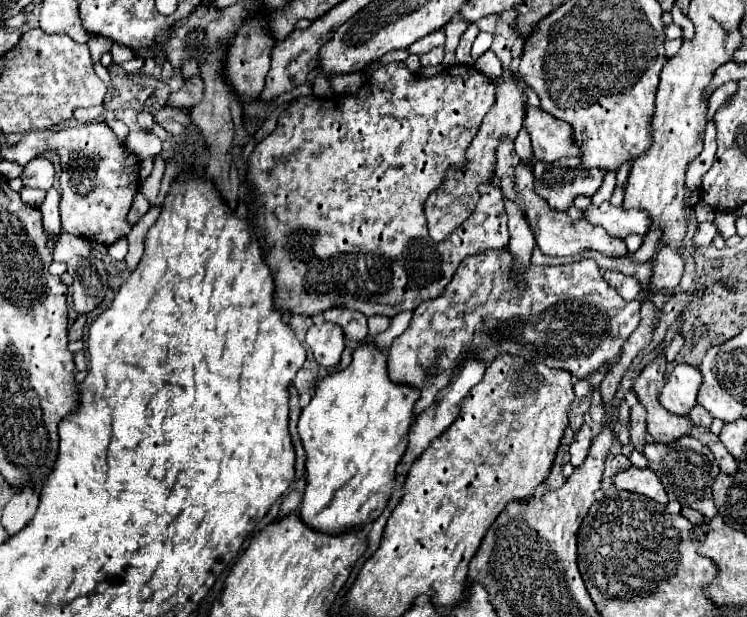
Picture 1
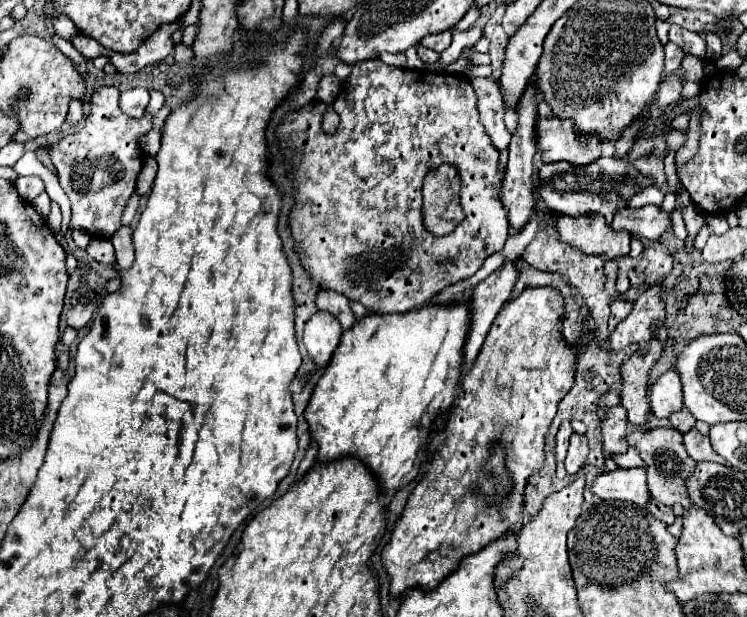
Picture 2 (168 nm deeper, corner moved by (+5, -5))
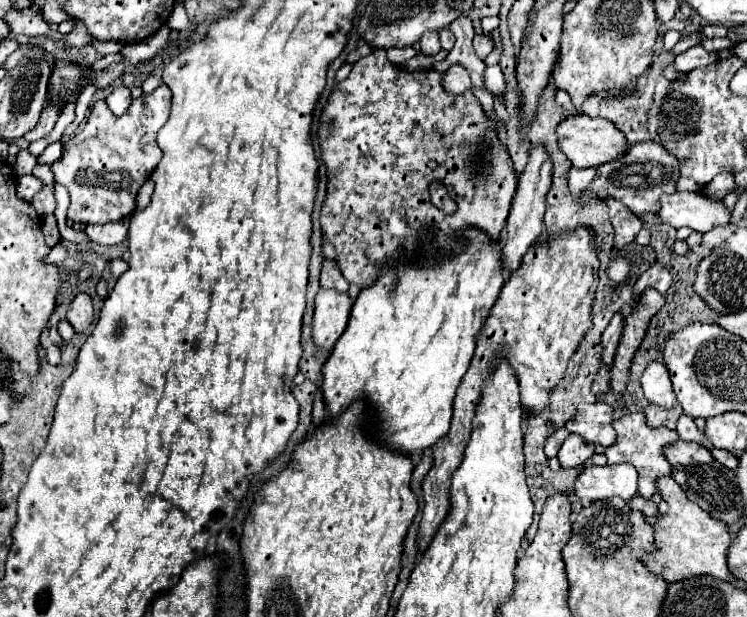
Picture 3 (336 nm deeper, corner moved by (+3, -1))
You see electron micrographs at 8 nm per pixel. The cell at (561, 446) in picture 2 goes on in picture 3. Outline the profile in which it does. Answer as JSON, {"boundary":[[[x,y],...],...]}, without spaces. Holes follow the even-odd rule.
{"boundary":[[[565,428],[555,430],[555,432],[547,438],[547,442],[545,442],[545,456],[547,456],[547,458],[555,456],[555,454],[559,452],[559,448],[561,448],[561,444],[565,442],[565,438],[567,438],[567,436],[569,436],[569,432],[567,432]]]}

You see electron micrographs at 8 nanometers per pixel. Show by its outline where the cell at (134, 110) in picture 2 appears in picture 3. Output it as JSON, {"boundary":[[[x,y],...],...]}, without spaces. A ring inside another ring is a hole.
{"boundary":[[[117,86],[113,88],[113,92],[107,96],[107,106],[119,116],[127,110],[127,106],[131,104],[131,92],[127,86]]]}

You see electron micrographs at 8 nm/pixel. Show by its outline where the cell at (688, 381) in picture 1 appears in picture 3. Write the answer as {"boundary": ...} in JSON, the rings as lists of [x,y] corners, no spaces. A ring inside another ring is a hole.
{"boundary":[[[649,362],[643,376],[641,376],[641,388],[645,392],[645,398],[649,402],[655,402],[663,408],[671,408],[675,404],[675,394],[671,388],[669,372],[661,362]]]}

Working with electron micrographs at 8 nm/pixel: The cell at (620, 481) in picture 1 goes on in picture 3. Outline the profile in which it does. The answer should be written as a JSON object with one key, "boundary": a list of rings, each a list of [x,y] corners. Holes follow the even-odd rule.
{"boundary":[[[629,464],[585,466],[575,480],[573,492],[587,500],[605,500],[613,496],[631,500],[637,496],[637,470]]]}

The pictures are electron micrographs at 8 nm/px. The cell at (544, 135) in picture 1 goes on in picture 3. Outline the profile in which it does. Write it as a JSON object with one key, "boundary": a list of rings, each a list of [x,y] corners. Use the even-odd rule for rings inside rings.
{"boundary":[[[575,114],[575,116],[569,116],[567,120],[563,120],[557,128],[557,138],[559,138],[561,152],[577,168],[591,168],[591,166],[615,162],[629,148],[623,132],[617,130],[613,122],[609,122],[605,118],[591,118],[591,116],[585,116],[585,114]]]}

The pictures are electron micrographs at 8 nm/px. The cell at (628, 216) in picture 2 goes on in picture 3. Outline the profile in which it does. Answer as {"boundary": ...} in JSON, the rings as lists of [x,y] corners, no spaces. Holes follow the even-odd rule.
{"boundary":[[[675,192],[675,194],[661,196],[661,210],[657,216],[661,222],[671,224],[673,228],[687,226],[695,232],[709,232],[715,226],[731,224],[731,210],[725,206],[725,202],[717,200],[717,198],[709,198],[701,192]]]}

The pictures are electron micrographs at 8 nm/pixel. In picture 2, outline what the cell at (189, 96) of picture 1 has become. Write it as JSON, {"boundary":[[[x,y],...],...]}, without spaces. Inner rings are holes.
{"boundary":[[[177,44],[175,46],[175,64],[177,66],[187,66],[191,60],[193,60],[191,48],[185,48],[183,44]]]}

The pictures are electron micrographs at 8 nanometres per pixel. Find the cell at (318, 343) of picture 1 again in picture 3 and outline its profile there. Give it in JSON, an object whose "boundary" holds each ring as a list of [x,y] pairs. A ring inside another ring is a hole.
{"boundary":[[[319,290],[315,298],[315,316],[313,316],[313,340],[325,348],[333,350],[339,336],[345,332],[351,312],[349,294],[337,290]]]}

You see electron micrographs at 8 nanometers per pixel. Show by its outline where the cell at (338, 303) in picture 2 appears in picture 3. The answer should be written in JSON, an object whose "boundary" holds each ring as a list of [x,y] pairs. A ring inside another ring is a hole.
{"boundary":[[[325,260],[323,268],[321,268],[321,286],[323,288],[333,288],[337,292],[347,292],[349,282],[345,280],[345,276],[341,274],[339,266],[333,260]]]}

